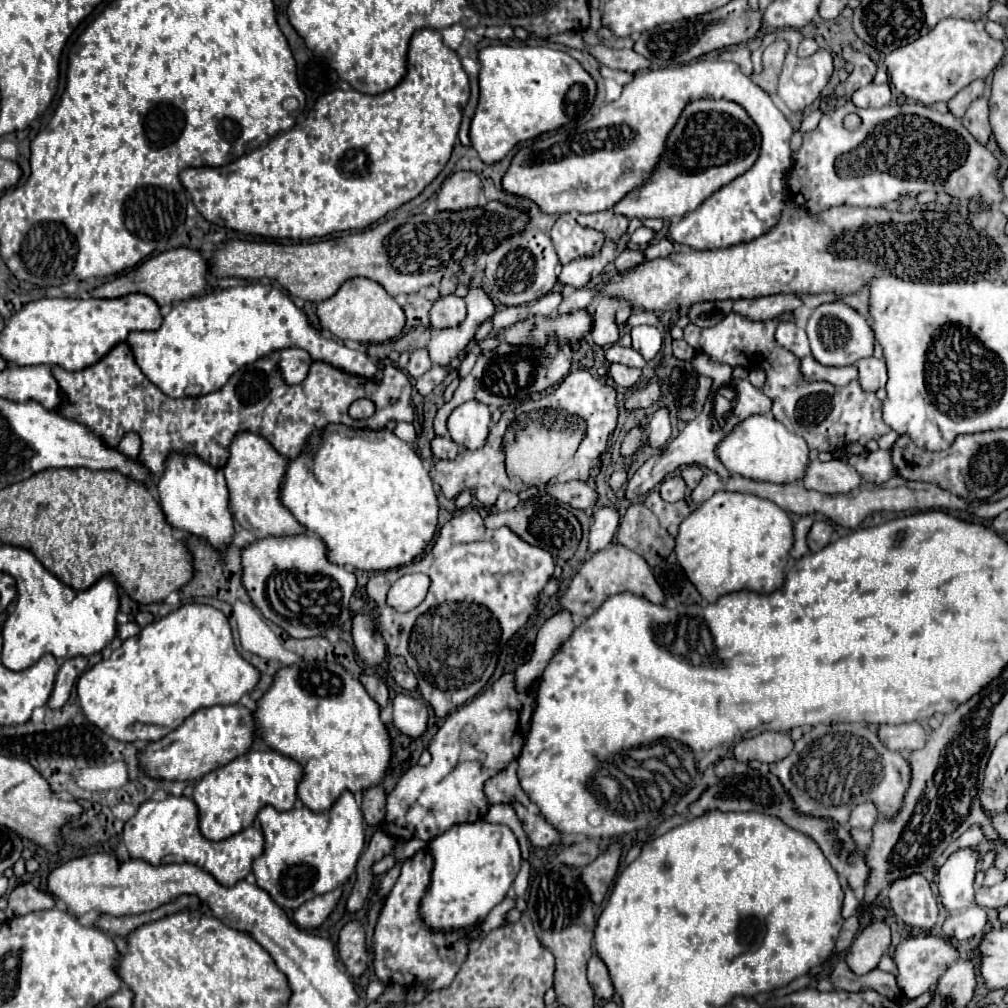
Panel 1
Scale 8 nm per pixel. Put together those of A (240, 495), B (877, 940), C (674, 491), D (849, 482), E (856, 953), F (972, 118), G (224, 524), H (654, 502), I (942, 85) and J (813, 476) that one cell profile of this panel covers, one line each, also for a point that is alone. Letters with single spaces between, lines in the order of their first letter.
A
B E
C
D J
F
G
H
I

